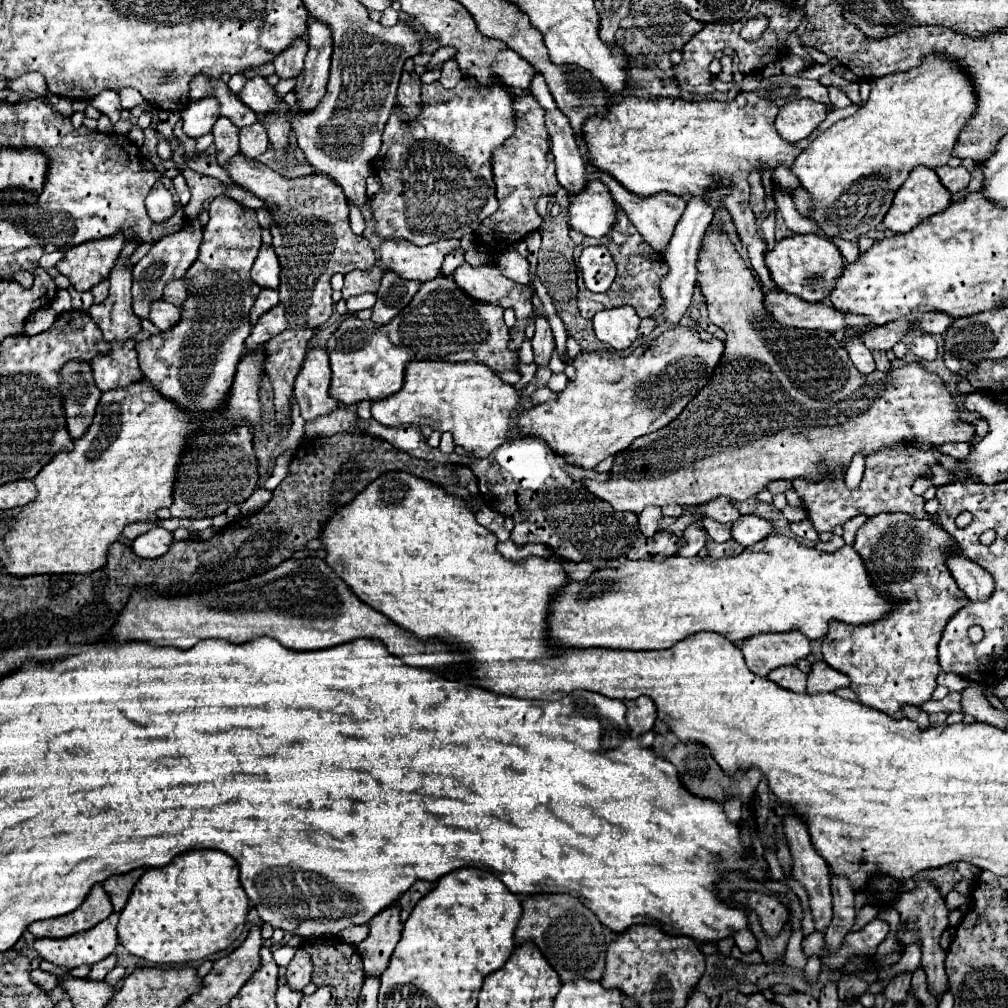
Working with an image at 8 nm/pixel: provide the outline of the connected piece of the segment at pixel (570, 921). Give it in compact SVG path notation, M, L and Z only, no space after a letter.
M532 894L522 900L522 918L518 922L518 928L514 932L516 944L524 944L526 940L532 940L544 958L552 964L552 968L560 974L562 982L574 980L574 978L588 978L588 980L600 980L604 972L604 958L606 958L606 936L604 926L600 920L574 896L568 894Z

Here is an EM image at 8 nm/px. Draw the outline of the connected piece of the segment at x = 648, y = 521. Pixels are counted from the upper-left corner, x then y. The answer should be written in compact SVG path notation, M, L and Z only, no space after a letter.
M656 506L644 508L644 510L638 514L640 532L642 532L644 536L654 536L654 532L658 530L658 520L660 520L660 518L662 518L660 508L656 508Z

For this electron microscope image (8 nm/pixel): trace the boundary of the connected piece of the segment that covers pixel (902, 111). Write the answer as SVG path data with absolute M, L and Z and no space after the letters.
M928 54L928 56L922 56L920 64L916 68L910 68L908 72L896 72L896 74L888 74L888 76L882 76L882 78L876 78L872 80L872 92L870 92L870 98L864 106L860 106L860 110L850 116L850 118L844 118L844 120L838 120L834 126L830 126L826 132L822 132L806 150L800 152L800 156L794 160L794 166L792 166L792 172L798 176L800 180L800 186L804 186L810 196L812 196L812 212L810 212L810 218L816 220L822 228L822 234L826 236L840 236L844 240L856 240L860 234L866 234L870 230L874 230L884 214L888 212L890 204L892 204L892 198L896 194L896 190L904 184L904 180L908 178L908 174L912 172L912 168L916 166L928 166L928 168L936 168L936 166L944 166L950 156L952 156L952 148L960 136L960 130L964 128L964 122L968 122L974 114L978 106L978 96L976 96L976 84L972 80L972 74L970 72L964 72L964 66L958 66L958 60L954 60L952 56L948 54Z

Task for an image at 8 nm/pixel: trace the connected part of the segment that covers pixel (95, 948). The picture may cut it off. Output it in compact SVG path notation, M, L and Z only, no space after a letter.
M114 912L106 920L96 924L92 930L72 934L68 938L38 938L34 940L32 948L38 952L40 958L66 968L96 964L116 950L116 924L118 914Z

